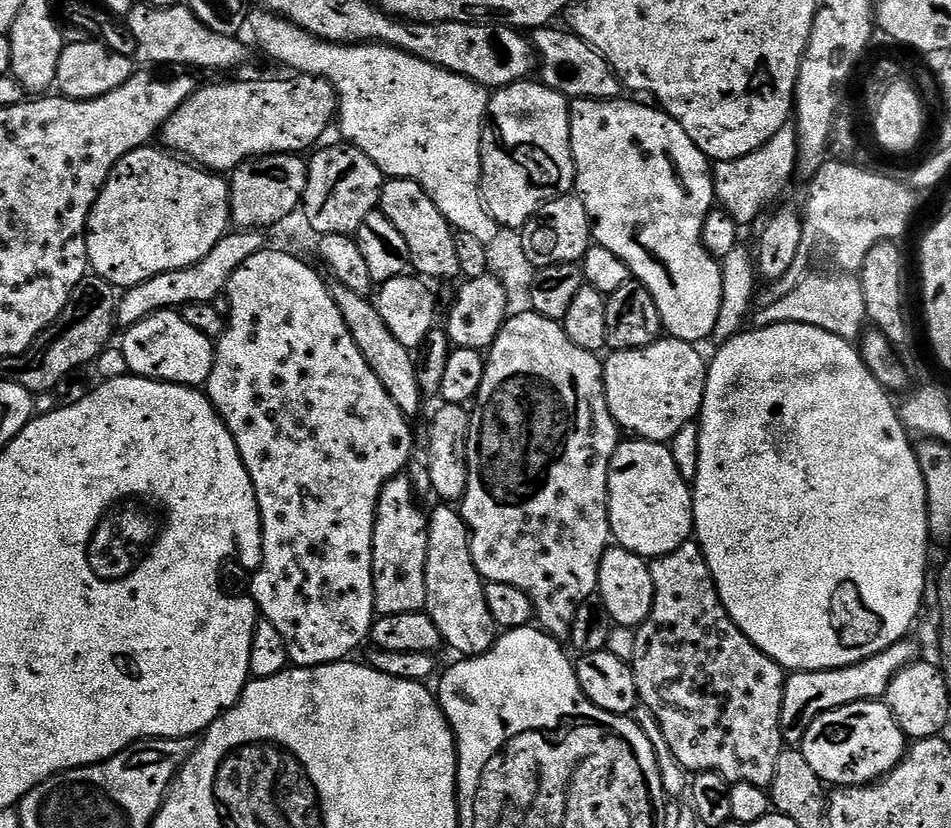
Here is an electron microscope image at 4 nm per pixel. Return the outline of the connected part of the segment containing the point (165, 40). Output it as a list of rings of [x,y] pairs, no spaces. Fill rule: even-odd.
[[[140,2],[126,17],[128,28],[136,39],[134,56],[141,65],[181,64],[184,68],[205,68],[208,72],[228,72],[240,68],[248,60],[248,48],[236,36],[215,33],[208,29],[191,9],[178,2],[172,8],[150,8]]]

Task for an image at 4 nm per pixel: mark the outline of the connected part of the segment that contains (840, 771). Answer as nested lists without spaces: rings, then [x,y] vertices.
[[[883,699],[863,700],[854,702],[850,706],[842,706],[838,710],[830,710],[826,714],[814,718],[814,722],[804,735],[802,751],[806,762],[810,762],[814,774],[818,774],[818,778],[824,781],[825,785],[857,788],[860,784],[876,783],[890,770],[898,767],[901,760],[904,759],[906,737]]]

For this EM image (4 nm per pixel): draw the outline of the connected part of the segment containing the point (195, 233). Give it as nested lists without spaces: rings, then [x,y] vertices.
[[[145,146],[134,150],[130,154],[126,154],[126,158],[122,158],[114,166],[114,170],[108,175],[108,181],[102,186],[102,190],[98,194],[98,198],[94,202],[92,212],[88,215],[88,263],[91,271],[95,275],[102,277],[107,284],[111,284],[117,290],[127,290],[138,286],[142,282],[146,282],[150,278],[154,278],[158,274],[166,274],[167,272],[177,272],[183,268],[194,266],[198,262],[202,262],[202,258],[206,258],[210,254],[210,250],[214,250],[214,246],[218,246],[218,242],[223,236],[228,235],[230,231],[230,221],[232,219],[232,203],[228,197],[230,184],[223,175],[217,174],[211,170],[205,170],[187,159],[181,158],[160,146]]]

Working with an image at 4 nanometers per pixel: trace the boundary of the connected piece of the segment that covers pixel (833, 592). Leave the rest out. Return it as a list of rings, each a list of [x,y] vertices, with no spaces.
[[[767,324],[767,325],[766,325],[766,327],[764,327],[764,328],[758,328],[758,327],[753,327],[753,328],[752,328],[752,329],[751,329],[751,331],[752,331],[752,332],[749,332],[749,330],[743,330],[743,331],[741,331],[741,332],[739,332],[739,333],[737,333],[737,335],[736,335],[736,336],[734,336],[734,337],[730,337],[730,339],[729,339],[729,340],[728,340],[728,341],[726,341],[726,342],[724,342],[724,343],[721,343],[721,344],[720,344],[720,345],[719,345],[719,347],[717,347],[717,348],[716,348],[716,349],[718,349],[718,350],[717,350],[717,352],[716,352],[716,357],[714,357],[714,358],[713,358],[713,360],[710,360],[710,363],[709,363],[709,364],[708,364],[708,377],[707,377],[707,378],[706,378],[706,390],[705,390],[705,391],[704,391],[704,401],[703,401],[703,402],[702,402],[702,406],[701,406],[701,407],[700,407],[700,415],[699,415],[699,417],[698,417],[698,423],[699,423],[699,425],[700,425],[700,453],[699,453],[699,454],[698,454],[698,474],[697,474],[697,475],[696,475],[696,478],[695,478],[695,481],[694,481],[694,487],[693,487],[693,488],[692,488],[692,523],[693,523],[693,525],[694,525],[694,540],[695,540],[695,543],[697,543],[697,544],[699,544],[699,545],[700,545],[700,549],[701,549],[701,550],[702,550],[702,554],[703,554],[703,555],[704,555],[704,557],[705,557],[705,558],[706,558],[706,566],[710,566],[710,574],[711,574],[711,575],[712,575],[712,577],[713,577],[713,578],[714,578],[714,582],[715,582],[715,583],[716,583],[716,589],[717,589],[717,590],[718,590],[718,594],[719,594],[719,595],[720,595],[720,601],[722,601],[722,602],[723,602],[723,604],[724,604],[724,605],[725,605],[725,606],[726,606],[726,610],[727,610],[727,611],[728,611],[728,613],[729,613],[729,614],[730,614],[730,618],[731,618],[731,619],[732,619],[732,620],[733,620],[733,622],[734,622],[734,623],[736,623],[736,624],[737,624],[737,625],[738,625],[738,627],[739,627],[739,628],[741,628],[741,630],[742,630],[742,631],[743,631],[743,632],[744,632],[744,633],[745,633],[745,634],[746,634],[746,638],[750,638],[750,642],[751,642],[751,643],[752,643],[752,644],[753,644],[753,645],[754,645],[754,646],[758,646],[758,647],[759,647],[759,648],[760,648],[760,649],[762,649],[762,651],[763,651],[763,652],[765,652],[765,654],[767,654],[767,656],[768,656],[768,657],[769,657],[769,658],[771,658],[771,660],[773,660],[773,662],[775,662],[775,664],[779,664],[779,665],[780,665],[780,667],[781,667],[781,668],[783,668],[783,669],[785,669],[785,670],[787,670],[787,671],[788,671],[788,672],[789,672],[789,673],[793,673],[793,672],[817,672],[817,671],[818,671],[818,670],[830,670],[830,669],[831,669],[831,668],[845,668],[845,667],[846,667],[846,666],[850,666],[850,665],[851,665],[851,664],[857,664],[857,663],[858,663],[858,662],[862,662],[862,661],[863,661],[863,660],[868,660],[868,659],[869,659],[869,658],[871,658],[871,656],[876,656],[876,655],[878,655],[878,653],[880,653],[880,652],[881,652],[881,651],[882,651],[882,650],[886,650],[886,649],[887,649],[887,648],[889,648],[889,647],[890,647],[890,646],[894,646],[894,645],[895,645],[895,644],[896,644],[896,643],[897,643],[897,642],[898,642],[898,641],[899,641],[899,640],[903,640],[903,639],[905,639],[905,637],[907,637],[907,636],[908,636],[908,635],[909,635],[909,633],[911,633],[911,632],[908,632],[908,631],[910,631],[910,630],[911,630],[911,628],[912,628],[912,623],[914,623],[914,622],[915,622],[915,620],[916,620],[916,615],[918,615],[918,614],[919,614],[919,612],[920,612],[920,603],[922,603],[922,602],[923,602],[923,600],[924,600],[924,583],[926,583],[926,582],[927,582],[927,580],[928,580],[928,583],[929,583],[929,580],[930,580],[930,574],[929,574],[929,578],[928,578],[928,544],[929,544],[929,545],[930,545],[930,537],[929,537],[929,534],[928,534],[928,495],[927,495],[927,494],[926,494],[926,482],[925,482],[925,481],[924,481],[924,475],[923,475],[923,474],[922,474],[922,470],[921,470],[921,469],[920,469],[920,467],[919,467],[919,466],[918,466],[918,458],[917,458],[917,457],[916,457],[916,450],[915,450],[915,447],[914,447],[914,444],[913,444],[913,441],[911,441],[911,442],[910,442],[910,441],[908,441],[908,439],[910,439],[910,433],[909,433],[909,431],[908,431],[908,429],[907,429],[907,428],[905,428],[905,426],[904,426],[904,423],[902,423],[902,422],[901,422],[901,421],[900,421],[900,414],[899,414],[899,411],[898,411],[898,408],[897,408],[897,405],[896,405],[896,404],[895,404],[895,403],[894,403],[894,404],[893,404],[893,405],[892,405],[892,400],[893,400],[893,397],[892,397],[892,396],[891,396],[891,395],[890,395],[890,393],[889,393],[889,391],[888,391],[888,389],[886,389],[886,388],[884,388],[884,387],[882,387],[882,386],[881,386],[881,385],[880,385],[880,383],[879,383],[879,382],[878,382],[878,378],[874,378],[874,374],[873,374],[873,373],[872,373],[872,372],[871,372],[871,370],[870,370],[870,369],[869,369],[869,368],[868,368],[868,367],[867,367],[867,366],[866,366],[866,362],[865,362],[865,361],[864,361],[864,360],[863,360],[863,358],[861,358],[861,357],[860,357],[860,353],[859,353],[859,351],[858,351],[858,348],[857,348],[857,345],[856,345],[856,344],[855,344],[855,343],[852,343],[852,342],[849,342],[849,341],[847,341],[847,340],[843,340],[843,339],[842,339],[842,338],[838,338],[838,337],[837,337],[837,336],[835,336],[835,335],[834,335],[834,334],[830,334],[830,333],[829,333],[829,332],[827,332],[827,331],[826,331],[826,330],[818,330],[818,326],[806,326],[806,325],[805,325],[805,324]]]

